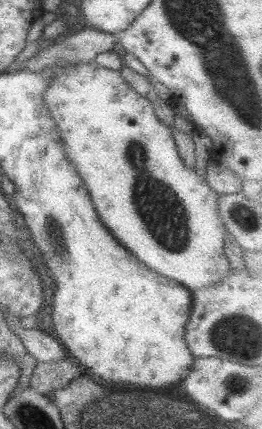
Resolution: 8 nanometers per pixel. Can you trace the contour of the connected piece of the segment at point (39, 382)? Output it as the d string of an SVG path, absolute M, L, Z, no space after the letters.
M71 358L58 363L38 362L29 387L34 387L38 393L50 395L54 390L68 385L74 378L84 374L83 367Z

